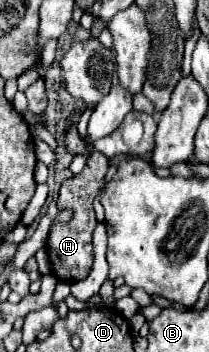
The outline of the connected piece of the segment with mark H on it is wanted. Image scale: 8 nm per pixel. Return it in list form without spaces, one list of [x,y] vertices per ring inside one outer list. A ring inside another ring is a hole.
[[[90,151],[88,153],[86,167],[78,175],[62,181],[60,197],[58,197],[58,203],[56,205],[58,205],[58,211],[70,209],[72,211],[72,219],[66,221],[66,223],[62,223],[62,221],[52,223],[50,233],[48,233],[48,243],[46,243],[46,251],[48,251],[48,259],[50,259],[50,271],[60,281],[76,283],[80,279],[86,279],[88,273],[90,273],[90,269],[92,269],[92,261],[94,261],[94,253],[92,253],[92,231],[98,225],[96,213],[92,209],[92,201],[94,201],[96,193],[102,187],[104,175],[108,171],[108,165],[110,165],[110,159],[108,157],[104,157],[98,151]]]

